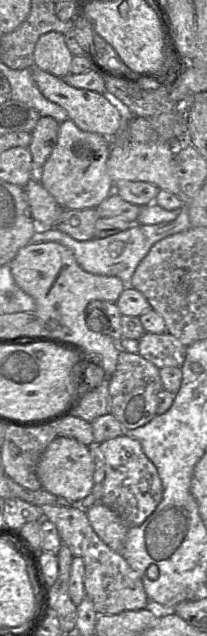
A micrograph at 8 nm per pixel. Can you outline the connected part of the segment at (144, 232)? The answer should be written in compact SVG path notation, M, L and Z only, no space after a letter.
M187 201L180 208L179 215L171 222L154 225L134 224L129 229L105 237L88 241L77 241L68 234L54 228L38 228L30 243L56 242L69 248L83 270L94 275L116 276L123 282L124 289L132 288L131 279L141 260L147 255L151 247L158 241L186 231L191 227Z

